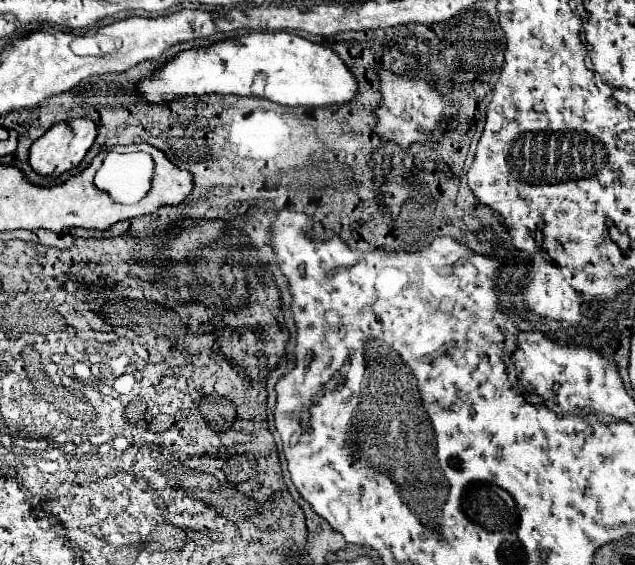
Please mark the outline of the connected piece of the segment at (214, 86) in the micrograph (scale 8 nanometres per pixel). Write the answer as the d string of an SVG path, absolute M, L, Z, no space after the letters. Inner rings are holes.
M250 33L234 39L226 39L208 47L190 49L178 53L172 61L168 61L164 67L156 71L156 75L142 79L138 85L138 91L144 95L150 103L162 103L172 101L182 95L204 95L204 93L232 93L232 95L254 95L252 81L256 73L266 73L266 87L264 87L264 99L270 99L280 105L288 107L326 107L326 105L344 105L350 103L358 95L358 79L352 75L352 71L346 67L346 63L334 55L334 51L326 45L312 43L296 33Z

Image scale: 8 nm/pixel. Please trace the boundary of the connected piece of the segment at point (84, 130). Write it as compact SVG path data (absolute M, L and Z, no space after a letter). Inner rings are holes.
M72 119L72 121L66 121L66 123L56 123L50 131L46 131L40 139L36 139L32 143L30 167L38 175L58 177L58 175L70 171L72 167L80 165L80 161L84 159L84 155L92 147L94 139L96 139L96 125L90 119Z

